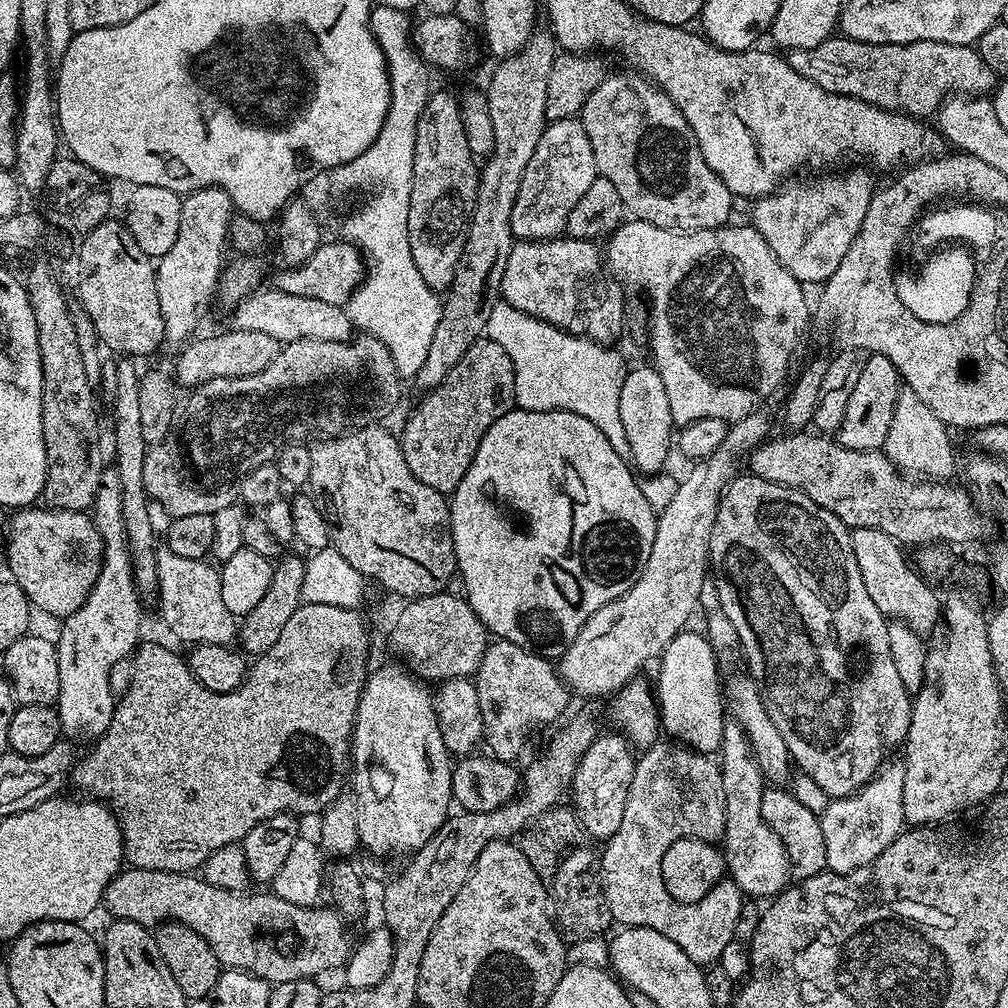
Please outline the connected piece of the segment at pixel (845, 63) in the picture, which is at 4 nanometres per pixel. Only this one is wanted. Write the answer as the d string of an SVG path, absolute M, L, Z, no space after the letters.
M843 34L833 35L812 49L794 49L786 59L802 78L810 78L822 90L837 92L839 96L853 96L867 104L884 108L888 112L902 112L917 118L928 118L953 94L975 96L988 94L995 89L998 77L980 57L971 44L947 44L946 42L910 42L909 44L871 44L849 40Z

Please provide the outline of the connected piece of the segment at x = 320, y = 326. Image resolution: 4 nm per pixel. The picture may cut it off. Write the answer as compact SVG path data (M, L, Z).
M275 286L251 292L245 300L241 300L231 309L230 316L231 327L270 334L270 338L279 340L281 345L301 338L322 338L324 342L342 342L349 339L354 332L348 313L341 305L321 302L318 298L298 298L298 294L286 294Z

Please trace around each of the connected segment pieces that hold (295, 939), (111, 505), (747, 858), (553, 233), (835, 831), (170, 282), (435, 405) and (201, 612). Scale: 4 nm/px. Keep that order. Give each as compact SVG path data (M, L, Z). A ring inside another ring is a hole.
M128 866L116 875L110 886L106 886L102 908L103 911L108 911L112 918L145 926L159 926L169 921L184 924L205 939L217 956L217 961L225 969L248 972L268 981L272 986L282 982L320 978L323 972L328 972L331 968L343 969L348 963L348 957L352 955L354 939L352 940L351 934L348 933L349 925L345 918L334 907L294 906L294 902L278 898L271 890L256 891L260 892L231 892L214 886L200 874L142 870Z
M105 471L100 479L98 494L90 509L93 524L104 543L102 566L98 570L98 578L82 606L74 610L74 614L63 617L60 637L55 637L58 654L58 698L54 705L60 715L60 730L65 737L92 736L99 738L110 726L112 715L116 709L117 697L110 688L110 669L118 659L131 657L137 647L140 636L140 603L142 597L132 577L132 556L128 553L126 526L122 518L122 490L115 471Z
M734 718L725 719L718 763L720 773L724 776L724 793L728 799L726 826L722 837L724 856L728 859L727 875L749 897L775 898L789 887L792 867L786 846L782 846L782 838L778 838L778 834L774 834L774 830L766 826L766 818L762 818L762 794L766 781L752 753L748 736Z
M578 118L551 121L538 142L538 150L534 150L534 158L530 158L530 166L526 166L526 174L522 174L522 186L518 186L518 198L514 198L514 210L510 210L513 237L516 240L550 240L559 237L568 225L570 210L574 210L578 198L590 190L590 182L594 182L597 175L594 150L590 150L590 138L586 138L582 122Z
M885 763L876 777L854 794L829 799L825 812L819 815L822 834L826 837L827 871L846 874L874 862L874 858L905 831L902 790L906 770L903 763L892 763Z
M199 188L197 192L187 193L181 199L182 222L178 222L178 238L174 238L174 246L161 256L156 264L156 289L158 290L158 306L164 319L163 339L175 346L185 343L193 335L196 323L204 316L208 303L214 300L218 292L220 274L226 263L225 250L229 247L228 227L234 215L232 198L224 188Z
M487 338L475 340L439 386L427 389L421 396L424 397L420 405L404 424L404 433L398 436L402 454L410 474L414 474L418 482L451 494L458 482L462 482L462 474L470 470L482 434L486 434L502 414L512 411L516 403L514 362L510 362L510 354L506 354L498 342Z
M165 551L156 561L158 566L158 601L160 600L160 616L164 624L180 640L185 640L188 646L198 644L227 644L231 645L238 636L237 617L226 610L222 603L222 582L220 573L215 567L208 565L207 559L191 560L190 558L178 558L175 554Z

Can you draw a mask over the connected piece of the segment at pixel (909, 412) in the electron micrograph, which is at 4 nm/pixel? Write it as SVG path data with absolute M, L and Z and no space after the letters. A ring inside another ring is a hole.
M901 387L898 398L894 402L894 418L890 421L890 431L886 434L886 442L882 451L895 462L897 468L905 474L929 480L951 481L956 472L956 452L952 449L948 425L914 394L914 390Z

